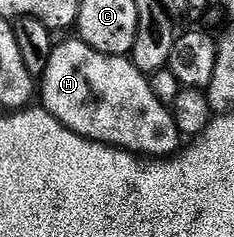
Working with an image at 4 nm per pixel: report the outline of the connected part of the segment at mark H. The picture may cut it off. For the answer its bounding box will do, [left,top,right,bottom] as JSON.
[40,38,184,158]

